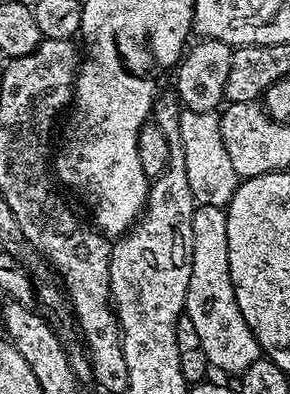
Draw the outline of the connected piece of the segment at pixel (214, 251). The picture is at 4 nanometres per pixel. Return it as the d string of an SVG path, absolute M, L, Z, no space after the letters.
M197 206L194 213L194 253L192 254L192 272L190 273L190 289L184 302L190 321L194 321L194 330L202 341L202 349L206 349L206 357L213 368L232 377L238 377L262 352L250 325L242 317L238 309L238 301L234 297L234 285L230 281L230 257L226 241L226 221L223 207Z

